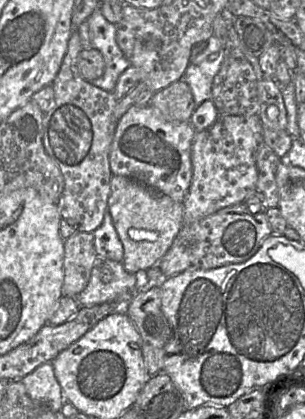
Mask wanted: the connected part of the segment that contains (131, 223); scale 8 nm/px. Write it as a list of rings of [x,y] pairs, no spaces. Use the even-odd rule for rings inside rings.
[[[112,175],[107,211],[123,245],[122,264],[136,274],[155,266],[173,244],[183,227],[183,203],[124,176]]]

